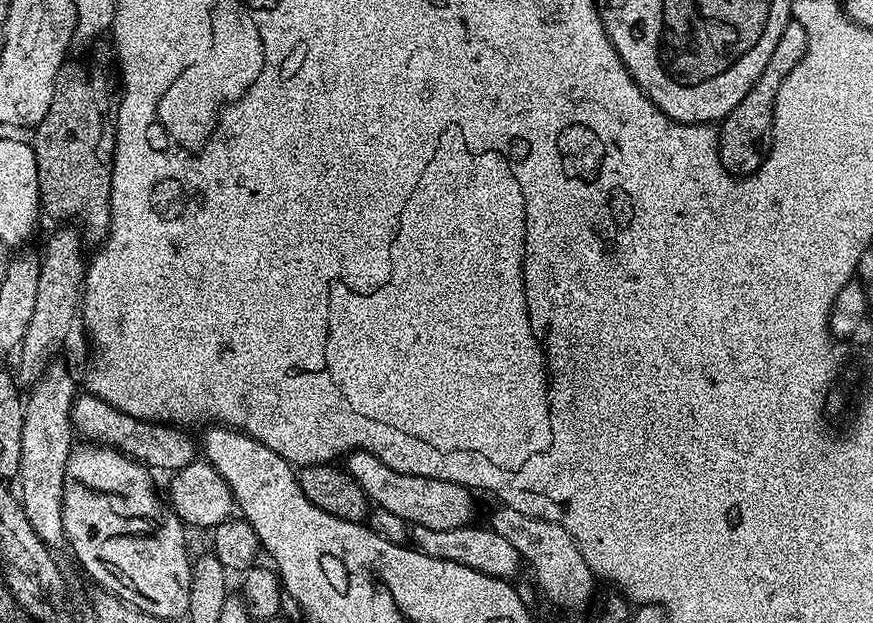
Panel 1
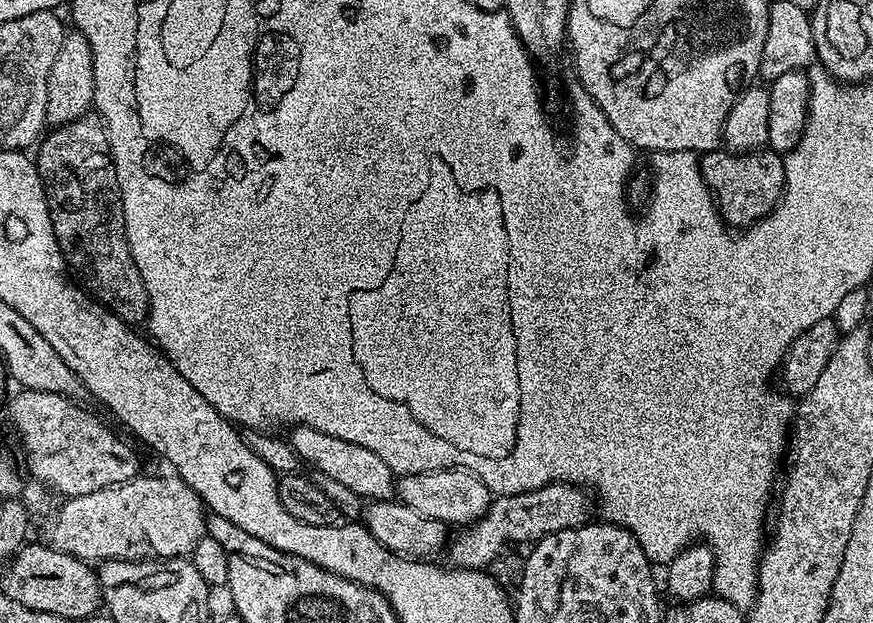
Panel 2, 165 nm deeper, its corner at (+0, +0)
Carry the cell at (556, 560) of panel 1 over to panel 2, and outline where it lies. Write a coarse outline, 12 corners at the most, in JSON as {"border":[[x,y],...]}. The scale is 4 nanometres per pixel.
{"border":[[465,468],[396,482],[399,503],[449,526],[481,520],[492,491]]}

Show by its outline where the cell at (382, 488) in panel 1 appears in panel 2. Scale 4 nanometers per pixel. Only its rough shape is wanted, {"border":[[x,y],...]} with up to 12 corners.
{"border":[[296,426],[300,460],[364,502],[392,500],[397,477],[374,450]]}

